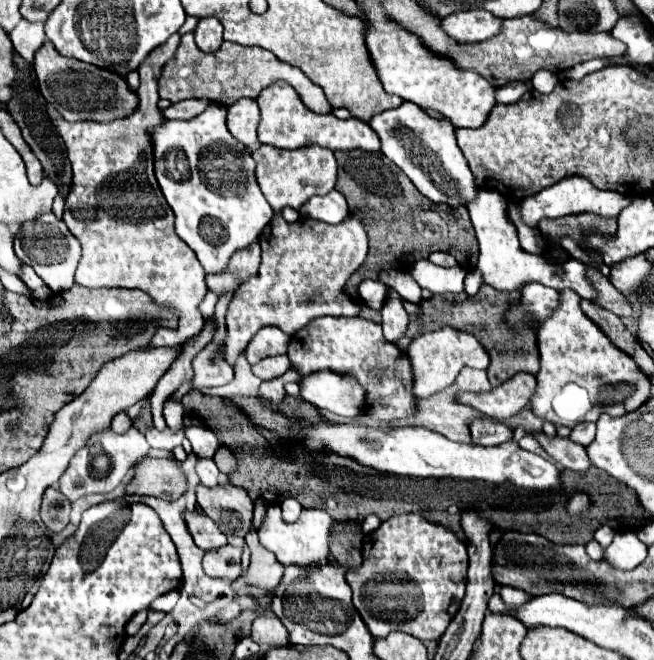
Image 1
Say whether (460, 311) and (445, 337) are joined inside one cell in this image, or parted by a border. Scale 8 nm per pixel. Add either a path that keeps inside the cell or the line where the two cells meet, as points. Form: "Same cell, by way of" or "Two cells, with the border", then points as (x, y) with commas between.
Two cells, with the border (412, 339), (426, 332), (433, 332), (449, 326), (450, 328), (473, 334), (482, 343), (482, 346), (486, 347)

